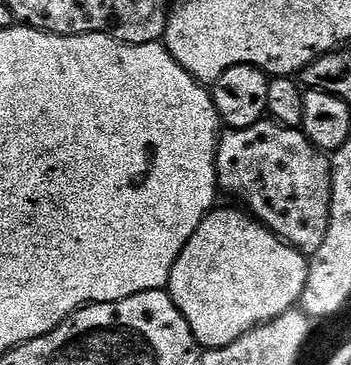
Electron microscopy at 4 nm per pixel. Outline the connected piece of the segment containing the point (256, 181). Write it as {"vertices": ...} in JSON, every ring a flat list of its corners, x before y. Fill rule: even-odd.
{"vertices":[[262,120,245,130,221,133,216,144,216,184,301,254,311,256,322,248,330,224,332,163,303,130]]}

